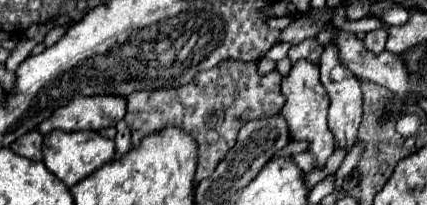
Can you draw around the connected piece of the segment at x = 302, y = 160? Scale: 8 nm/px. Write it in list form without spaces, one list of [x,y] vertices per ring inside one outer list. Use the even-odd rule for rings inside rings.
[[[309,152],[293,155],[293,159],[304,173],[314,169],[314,155]]]

